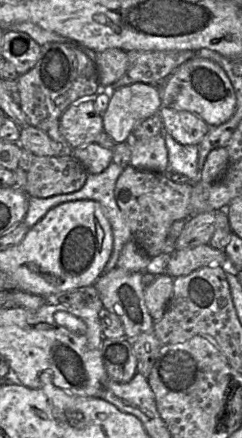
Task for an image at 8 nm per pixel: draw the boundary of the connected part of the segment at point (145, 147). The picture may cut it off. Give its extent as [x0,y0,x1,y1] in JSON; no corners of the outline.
[130,134,168,174]

